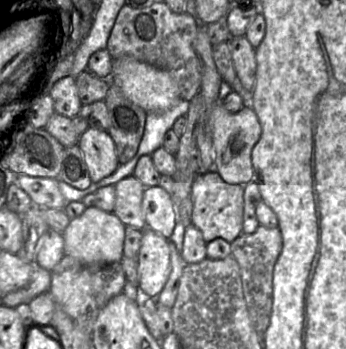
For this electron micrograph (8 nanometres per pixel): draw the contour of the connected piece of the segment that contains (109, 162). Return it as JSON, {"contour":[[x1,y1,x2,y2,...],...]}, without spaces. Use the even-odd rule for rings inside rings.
{"contour":[[89,127,78,139,92,182,111,175,119,166,115,143,108,131]]}

